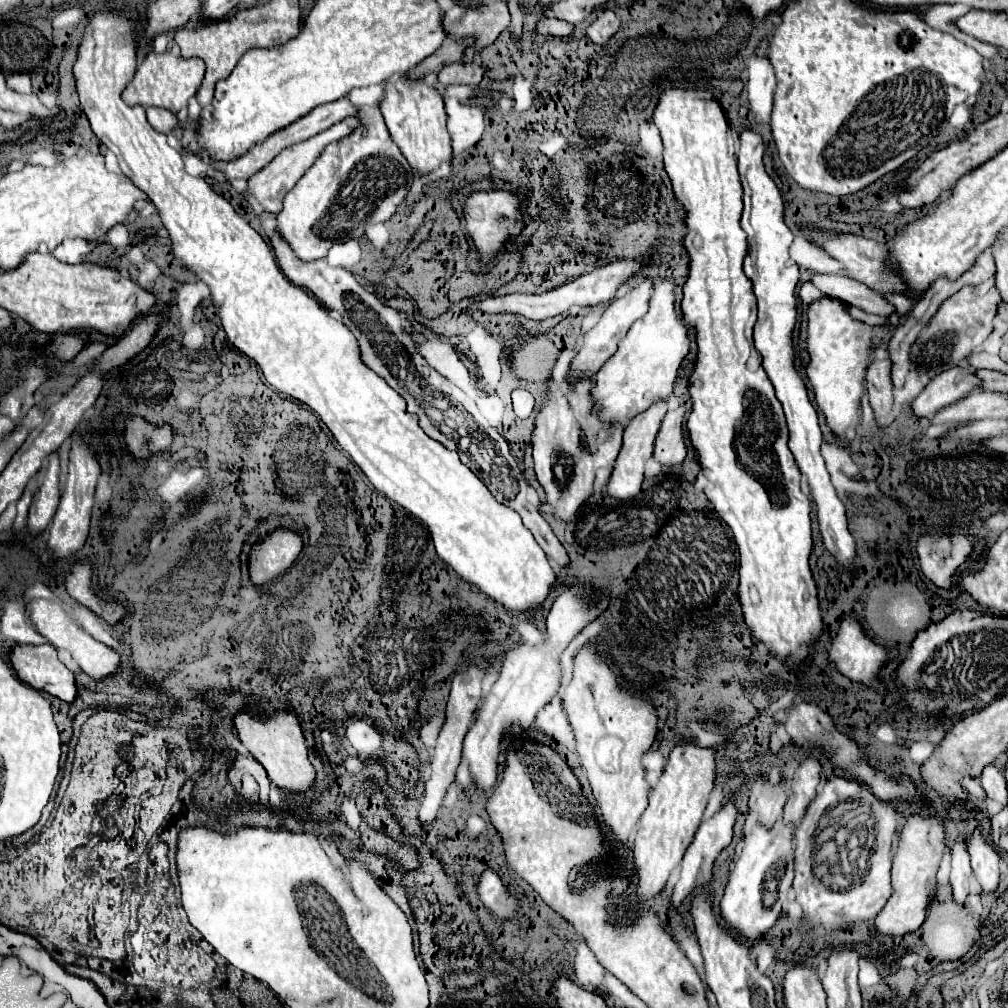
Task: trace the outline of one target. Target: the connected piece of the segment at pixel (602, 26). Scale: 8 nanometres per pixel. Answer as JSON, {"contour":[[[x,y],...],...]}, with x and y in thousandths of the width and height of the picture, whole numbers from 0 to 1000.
{"contour":[[[600,10],[600,12],[596,12],[594,18],[582,28],[582,36],[588,40],[590,46],[600,48],[602,42],[608,38],[608,34],[610,34],[612,30],[614,30],[614,18],[612,18],[608,12]]]}

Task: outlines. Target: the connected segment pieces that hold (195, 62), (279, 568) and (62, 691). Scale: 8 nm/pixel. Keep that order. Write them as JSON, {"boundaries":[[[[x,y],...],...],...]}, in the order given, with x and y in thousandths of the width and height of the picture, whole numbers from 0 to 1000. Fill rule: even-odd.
{"boundaries":[[[[150,52],[136,65],[132,79],[122,89],[122,101],[128,105],[134,105],[134,103],[138,103],[142,107],[154,105],[154,107],[164,107],[174,113],[182,113],[188,99],[195,93],[195,87],[201,81],[201,75],[203,75],[203,63],[197,58],[182,60],[180,56],[176,58],[168,52],[164,52],[164,54]]],[[[275,524],[261,536],[249,540],[247,573],[253,581],[261,581],[279,571],[299,550],[301,532],[287,524]]],[[[15,639],[9,645],[9,657],[25,679],[64,696],[72,696],[76,687],[72,667],[59,655],[51,639]]]]}

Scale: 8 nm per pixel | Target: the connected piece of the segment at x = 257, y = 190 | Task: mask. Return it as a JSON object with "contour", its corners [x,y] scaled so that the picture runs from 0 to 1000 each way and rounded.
{"contour":[[[346,115],[344,119],[338,119],[336,123],[330,123],[328,127],[316,131],[314,135],[311,135],[311,137],[307,137],[307,139],[303,139],[303,141],[297,141],[297,143],[291,143],[289,147],[281,149],[273,159],[269,159],[269,163],[265,163],[265,165],[263,165],[261,169],[257,169],[253,175],[245,177],[245,187],[243,187],[243,192],[241,192],[245,204],[247,204],[247,198],[251,196],[251,198],[255,198],[255,200],[261,204],[263,210],[275,212],[275,210],[279,208],[279,198],[281,198],[281,194],[295,183],[295,179],[301,175],[303,167],[307,167],[307,165],[316,157],[316,153],[320,151],[320,147],[322,147],[324,143],[328,143],[328,141],[332,141],[332,139],[344,135],[354,123],[356,123],[354,117],[352,117],[352,115]]]}

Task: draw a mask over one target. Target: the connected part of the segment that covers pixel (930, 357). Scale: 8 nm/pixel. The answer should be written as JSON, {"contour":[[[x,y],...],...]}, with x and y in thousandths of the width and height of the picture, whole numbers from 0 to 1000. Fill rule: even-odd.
{"contour":[[[957,284],[947,294],[939,296],[904,343],[904,365],[912,373],[920,371],[926,377],[928,373],[932,373],[932,369],[955,361],[985,329],[985,315],[991,298],[993,294],[989,286],[983,286],[979,292],[967,292],[965,284]]]}

